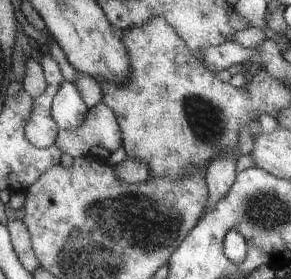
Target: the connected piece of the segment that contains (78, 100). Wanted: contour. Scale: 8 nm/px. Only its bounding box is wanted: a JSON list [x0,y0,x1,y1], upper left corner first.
[51,81,89,130]

